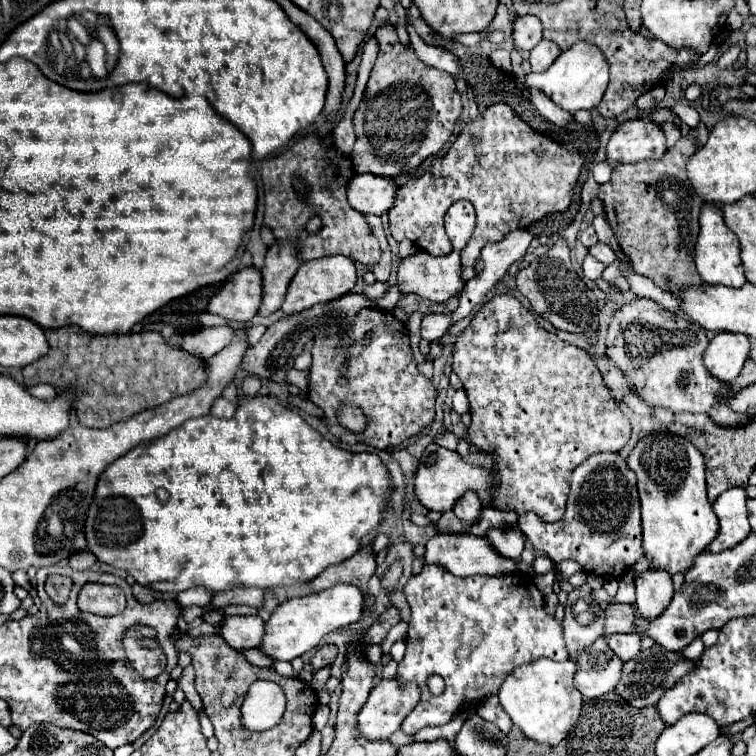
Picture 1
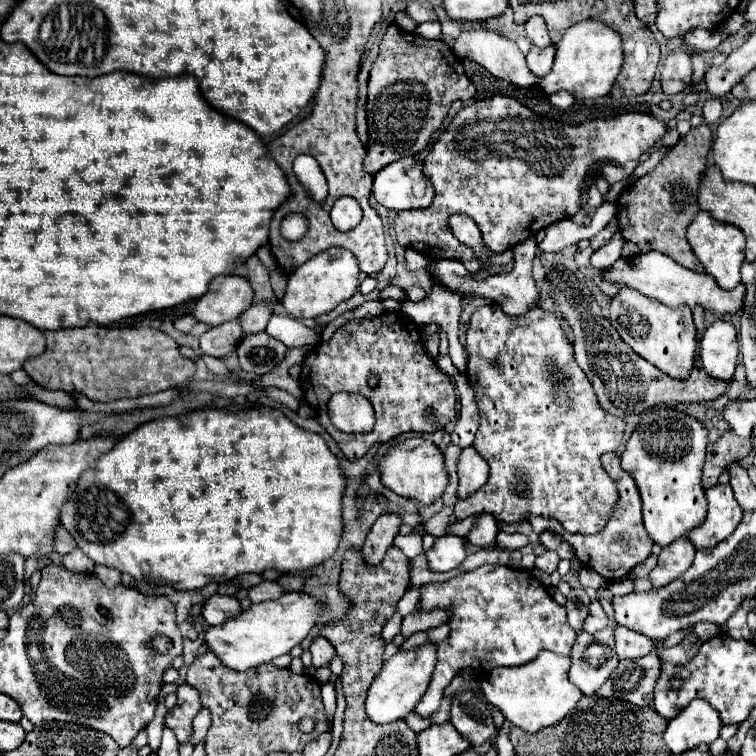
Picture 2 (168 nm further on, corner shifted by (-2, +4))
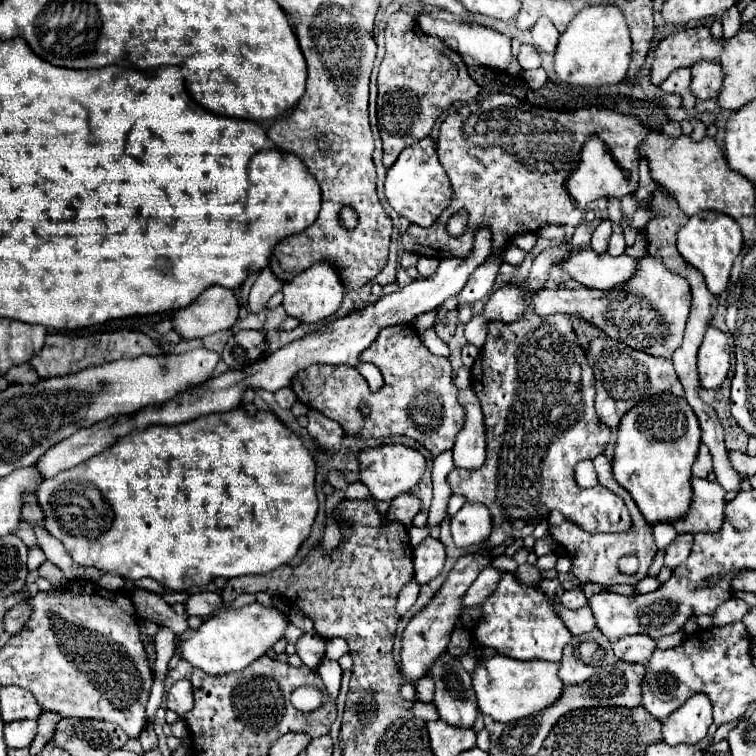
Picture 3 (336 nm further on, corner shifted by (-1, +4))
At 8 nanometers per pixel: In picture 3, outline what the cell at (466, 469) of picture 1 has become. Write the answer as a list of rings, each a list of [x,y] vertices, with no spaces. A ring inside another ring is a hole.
[[[379,444],[379,446],[365,446],[357,454],[359,462],[359,480],[369,488],[375,500],[393,500],[403,492],[411,492],[425,472],[425,458],[407,446],[401,444]]]

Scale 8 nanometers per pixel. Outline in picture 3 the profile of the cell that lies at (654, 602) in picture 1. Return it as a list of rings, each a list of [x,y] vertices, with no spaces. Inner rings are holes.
[[[679,534],[665,548],[665,566],[675,570],[679,564],[683,564],[691,552],[691,546],[693,546],[693,534]]]

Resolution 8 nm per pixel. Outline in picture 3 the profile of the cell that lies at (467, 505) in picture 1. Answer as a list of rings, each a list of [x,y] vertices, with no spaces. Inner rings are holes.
[[[471,388],[459,392],[459,404],[465,410],[465,422],[455,438],[453,460],[457,468],[475,470],[485,462],[485,424],[479,398]]]

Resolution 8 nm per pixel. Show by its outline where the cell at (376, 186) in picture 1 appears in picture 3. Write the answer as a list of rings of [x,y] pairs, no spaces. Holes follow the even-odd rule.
[[[425,136],[417,144],[407,146],[401,152],[399,160],[387,170],[385,196],[395,212],[405,216],[411,224],[417,224],[423,228],[429,228],[431,224],[435,224],[435,220],[441,216],[441,212],[449,206],[451,196],[453,196],[451,184],[437,158],[437,146],[431,136]]]

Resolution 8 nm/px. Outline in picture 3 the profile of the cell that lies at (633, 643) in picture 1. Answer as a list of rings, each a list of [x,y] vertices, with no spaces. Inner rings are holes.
[[[625,636],[613,644],[613,652],[625,662],[647,662],[655,652],[655,640],[649,636]]]

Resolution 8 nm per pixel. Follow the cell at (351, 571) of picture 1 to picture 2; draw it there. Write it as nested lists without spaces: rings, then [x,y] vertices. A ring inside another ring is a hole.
[[[382,514],[374,526],[370,528],[368,532],[368,538],[362,546],[362,556],[364,556],[364,562],[370,564],[370,566],[376,566],[380,564],[382,556],[386,554],[386,550],[390,548],[394,536],[398,534],[398,528],[400,528],[400,518],[396,514]]]

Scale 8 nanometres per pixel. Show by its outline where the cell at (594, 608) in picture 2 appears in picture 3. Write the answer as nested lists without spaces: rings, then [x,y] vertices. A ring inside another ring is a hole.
[[[549,600],[549,602],[555,608],[555,614],[563,620],[563,624],[567,626],[567,630],[573,636],[581,636],[595,628],[595,618],[593,618],[593,612],[589,606],[579,608],[579,610],[569,610],[569,608],[559,606],[559,600]]]

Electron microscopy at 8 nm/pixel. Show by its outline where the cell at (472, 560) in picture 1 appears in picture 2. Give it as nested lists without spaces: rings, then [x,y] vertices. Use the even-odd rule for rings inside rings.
[[[438,536],[434,546],[426,552],[428,568],[434,572],[448,572],[458,568],[468,556],[468,542],[460,536]]]

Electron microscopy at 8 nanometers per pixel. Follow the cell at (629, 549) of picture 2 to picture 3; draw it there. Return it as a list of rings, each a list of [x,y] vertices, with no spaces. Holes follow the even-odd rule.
[[[599,454],[595,456],[593,460],[593,466],[595,466],[595,472],[597,472],[597,480],[601,486],[609,488],[611,492],[619,494],[623,498],[623,502],[627,504],[629,512],[631,512],[631,518],[633,518],[633,528],[629,532],[623,532],[623,534],[589,534],[589,532],[583,532],[581,528],[563,528],[563,522],[557,522],[557,526],[553,522],[549,522],[549,532],[551,536],[567,550],[569,558],[571,558],[571,574],[581,582],[593,582],[593,584],[599,584],[603,588],[607,586],[615,586],[615,584],[637,584],[639,580],[647,578],[647,570],[657,554],[657,546],[655,546],[655,538],[653,538],[653,526],[647,524],[647,520],[643,518],[643,514],[639,512],[637,504],[633,502],[631,494],[621,488],[615,480],[613,480],[613,472],[611,472],[611,462]],[[625,554],[633,554],[639,558],[639,572],[633,574],[633,576],[627,576],[627,574],[621,574],[617,570],[617,562],[621,556]]]

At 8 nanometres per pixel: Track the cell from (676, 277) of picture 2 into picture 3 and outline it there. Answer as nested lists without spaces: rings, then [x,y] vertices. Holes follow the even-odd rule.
[[[591,248],[569,252],[567,258],[555,262],[555,266],[563,268],[573,280],[587,288],[609,290],[625,284],[637,268],[637,260],[631,256],[609,256],[597,254]]]

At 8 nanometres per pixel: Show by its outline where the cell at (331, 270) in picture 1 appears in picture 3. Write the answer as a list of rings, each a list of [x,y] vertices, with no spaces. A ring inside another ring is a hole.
[[[319,262],[319,264],[311,266],[309,270],[301,272],[299,276],[295,276],[291,282],[285,282],[281,292],[283,292],[285,312],[303,324],[313,324],[313,322],[321,322],[321,320],[329,318],[331,314],[335,314],[339,310],[345,290],[343,290],[343,284],[341,284],[341,278],[339,278],[335,266],[327,264],[327,262]]]

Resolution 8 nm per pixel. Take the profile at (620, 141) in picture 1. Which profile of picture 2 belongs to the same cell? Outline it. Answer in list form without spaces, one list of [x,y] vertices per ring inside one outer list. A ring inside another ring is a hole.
[[[498,94],[488,100],[478,100],[472,106],[462,108],[454,116],[452,124],[442,132],[442,136],[436,140],[436,144],[424,158],[422,162],[424,176],[428,176],[428,180],[432,182],[436,196],[428,208],[404,210],[396,214],[394,232],[398,244],[404,248],[414,248],[422,252],[426,258],[462,260],[466,270],[470,274],[476,274],[480,270],[480,264],[474,252],[454,236],[450,228],[452,214],[470,216],[478,224],[486,246],[492,252],[504,252],[528,238],[534,238],[538,230],[544,230],[546,226],[558,220],[574,216],[580,210],[580,194],[584,188],[584,180],[588,172],[594,168],[594,164],[602,160],[614,162],[626,168],[630,176],[638,164],[638,158],[648,148],[652,148],[664,134],[666,126],[660,120],[642,112],[628,112],[618,118],[594,120],[580,126],[564,126],[560,122],[540,118],[538,114],[534,114],[532,110],[528,110],[510,96]]]

